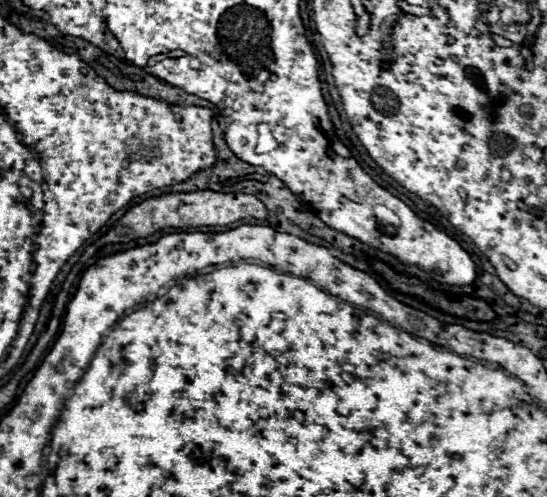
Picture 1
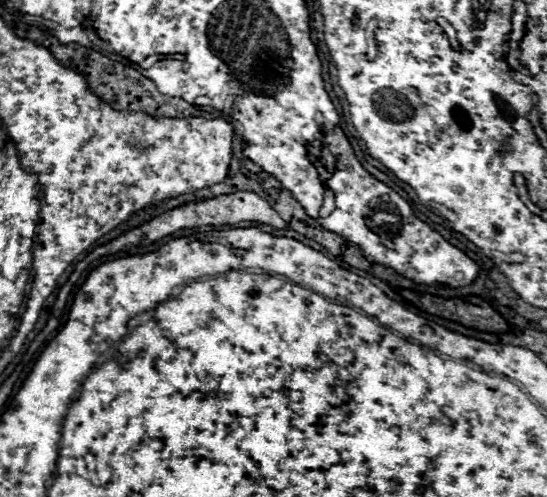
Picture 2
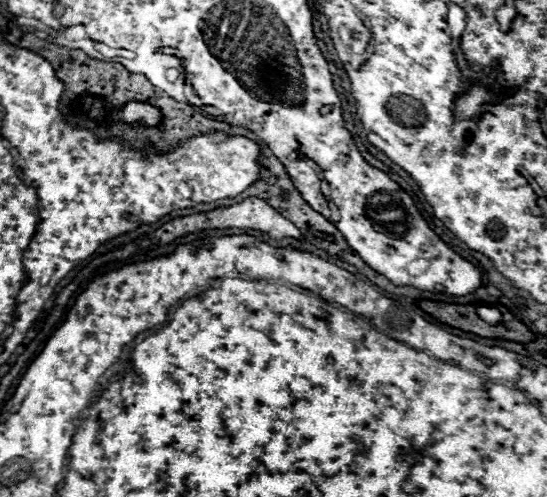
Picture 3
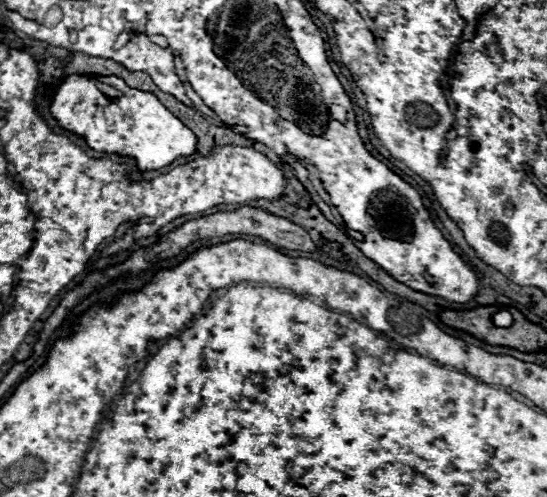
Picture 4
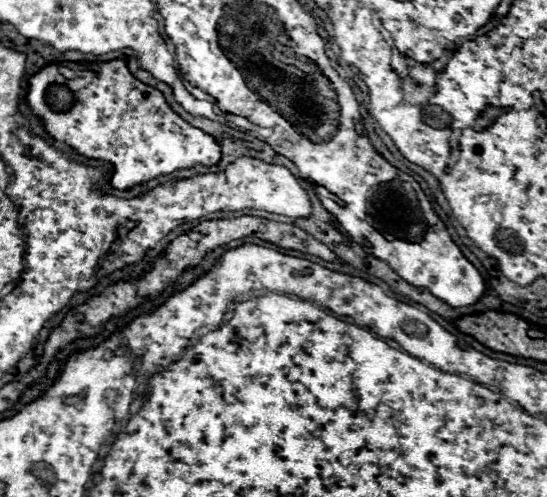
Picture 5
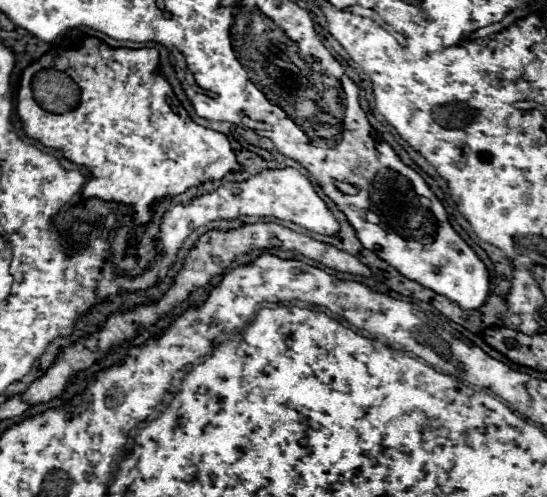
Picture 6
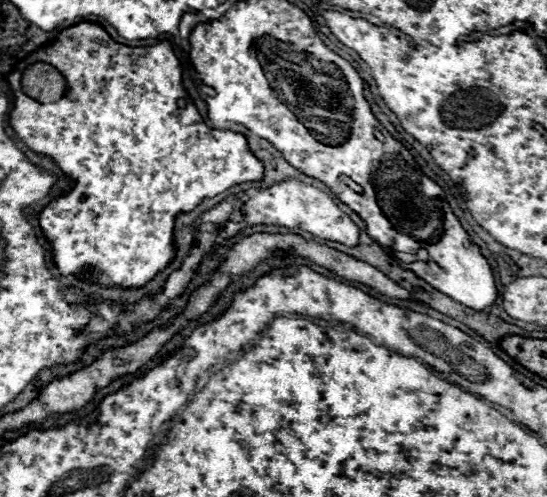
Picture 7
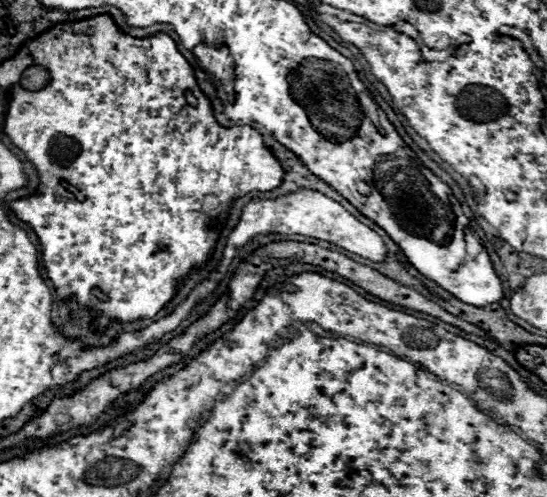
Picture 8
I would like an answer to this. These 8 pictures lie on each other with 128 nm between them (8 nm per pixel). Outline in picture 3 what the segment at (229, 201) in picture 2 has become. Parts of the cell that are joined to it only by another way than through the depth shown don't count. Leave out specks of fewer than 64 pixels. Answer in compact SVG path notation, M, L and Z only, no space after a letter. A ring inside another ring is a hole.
M248 198L248 200L240 202L240 204L234 204L234 206L228 206L228 208L216 208L212 212L200 212L200 214L194 214L194 216L174 218L174 220L166 222L160 230L164 230L164 242L170 244L172 240L176 240L180 236L194 234L194 232L200 232L200 230L206 230L206 228L252 228L252 230L266 232L274 240L282 240L282 238L298 238L298 240L302 240L300 230L260 198Z

